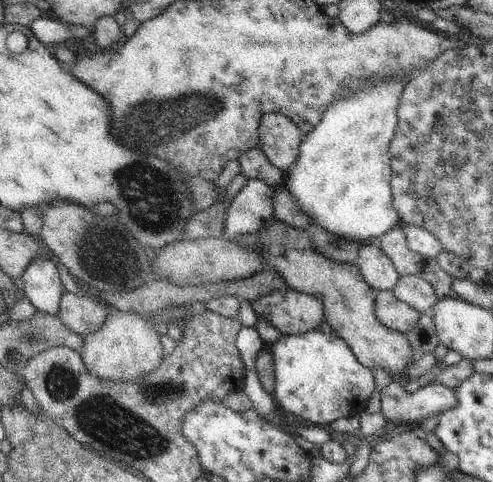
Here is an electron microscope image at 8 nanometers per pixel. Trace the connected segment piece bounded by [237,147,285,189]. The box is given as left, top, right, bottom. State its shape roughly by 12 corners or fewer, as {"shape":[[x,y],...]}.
{"shape":[[252,148],[238,156],[241,174],[278,189],[284,173],[264,151]]}

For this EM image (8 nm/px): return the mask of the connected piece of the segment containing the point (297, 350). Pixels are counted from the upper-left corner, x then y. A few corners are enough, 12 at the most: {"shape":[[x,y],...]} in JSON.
{"shape":[[342,338],[272,343],[272,397],[298,421],[359,415],[375,380]]}

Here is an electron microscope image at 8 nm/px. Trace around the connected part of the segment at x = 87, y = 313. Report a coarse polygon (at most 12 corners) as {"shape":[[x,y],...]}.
{"shape":[[65,292],[57,317],[87,337],[110,313],[97,297]]}

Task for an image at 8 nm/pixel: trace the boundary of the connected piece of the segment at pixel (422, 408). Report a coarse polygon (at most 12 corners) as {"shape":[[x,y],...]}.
{"shape":[[396,379],[382,392],[386,422],[412,427],[454,408],[454,390],[430,383],[410,395]]}

